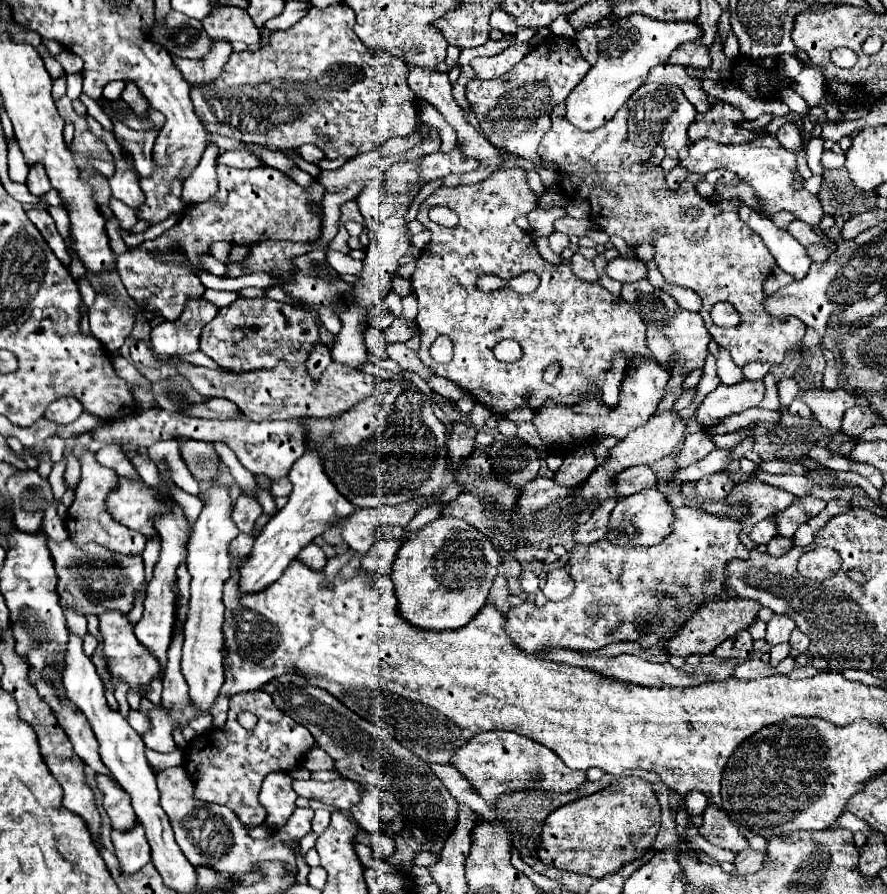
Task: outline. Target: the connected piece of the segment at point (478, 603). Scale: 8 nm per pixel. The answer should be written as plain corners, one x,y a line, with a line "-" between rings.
438,517
428,523
400,547
398,557
392,567
392,583
398,599
398,615
406,619
410,625
426,631
452,631
468,625
472,617
486,605
488,591
494,583
494,577
500,567
500,553
494,545
476,529
468,529
464,521
456,521
452,517

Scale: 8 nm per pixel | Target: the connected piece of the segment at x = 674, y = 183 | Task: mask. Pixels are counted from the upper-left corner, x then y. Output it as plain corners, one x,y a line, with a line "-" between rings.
680,165
678,167
674,167
670,173
668,173
668,177
666,177
666,181
668,181
668,187
672,189
672,187
680,187
680,183
684,183
686,181
686,177
688,177
688,171
686,169
682,169

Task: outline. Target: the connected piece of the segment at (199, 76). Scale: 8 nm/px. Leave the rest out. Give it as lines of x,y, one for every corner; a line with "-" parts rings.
212,39
210,51
202,59
178,59
174,57
176,69
184,75
190,85
206,85
216,79
216,73
226,65
232,53
232,45
226,39

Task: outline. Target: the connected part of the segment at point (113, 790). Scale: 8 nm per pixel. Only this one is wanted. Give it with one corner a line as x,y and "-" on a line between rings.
98,773
96,783
104,795
104,809
112,821
112,827
120,829
120,831
130,829
136,821
136,815
130,805
128,793
116,781
112,781
112,777
108,777
108,775

